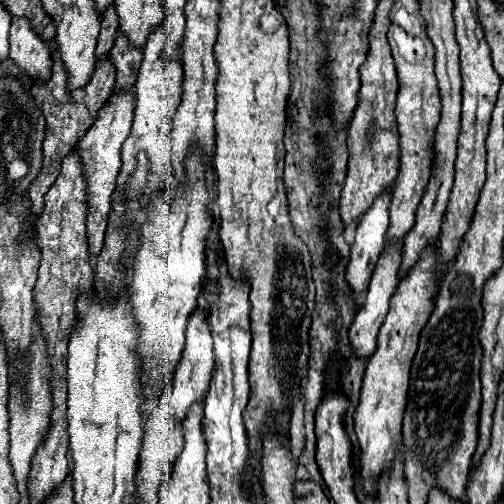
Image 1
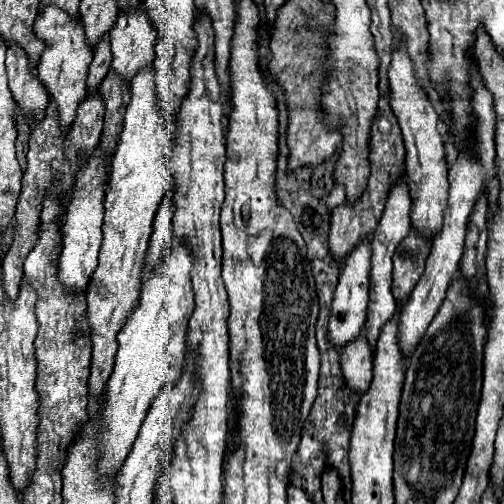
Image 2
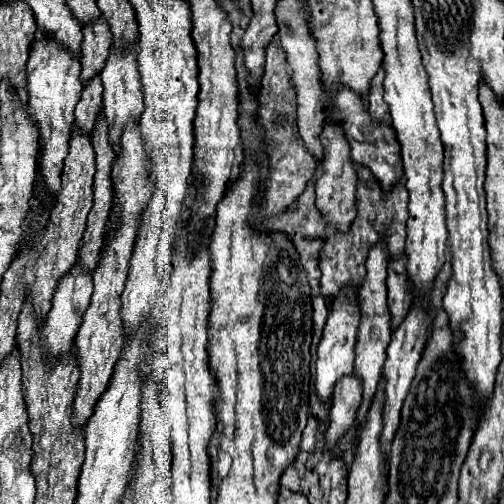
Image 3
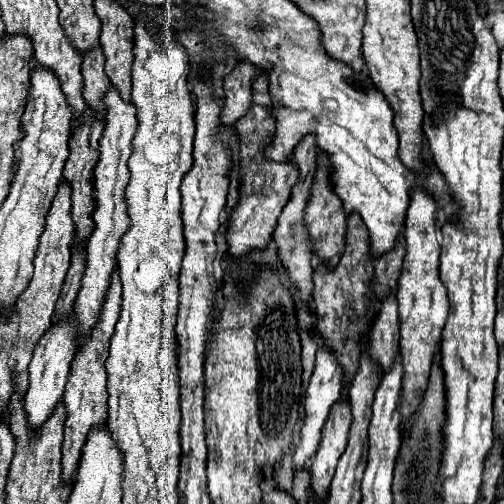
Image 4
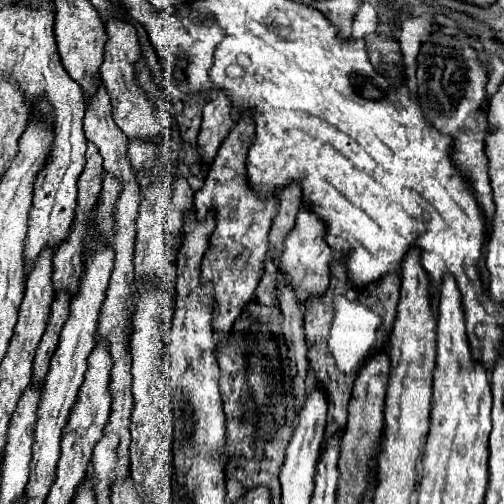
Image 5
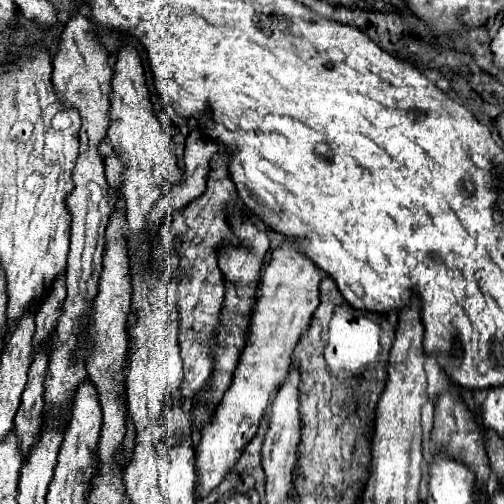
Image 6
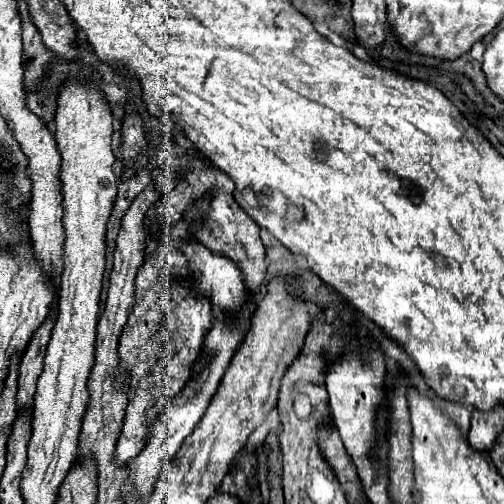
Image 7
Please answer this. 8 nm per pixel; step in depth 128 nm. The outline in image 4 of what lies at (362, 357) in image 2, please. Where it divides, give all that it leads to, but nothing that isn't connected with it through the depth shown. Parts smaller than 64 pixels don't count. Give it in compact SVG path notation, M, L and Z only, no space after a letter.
M340 398L332 410L330 416L322 428L322 440L318 446L318 452L312 460L310 472L312 472L312 490L316 492L318 498L328 498L328 484L334 476L336 462L340 460L348 432L352 424L352 408L348 398Z

